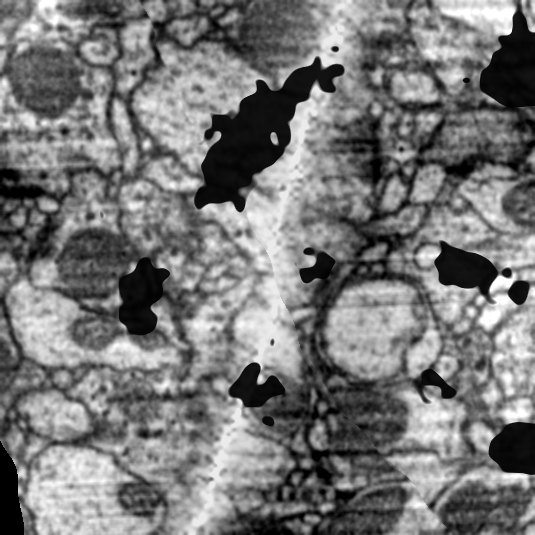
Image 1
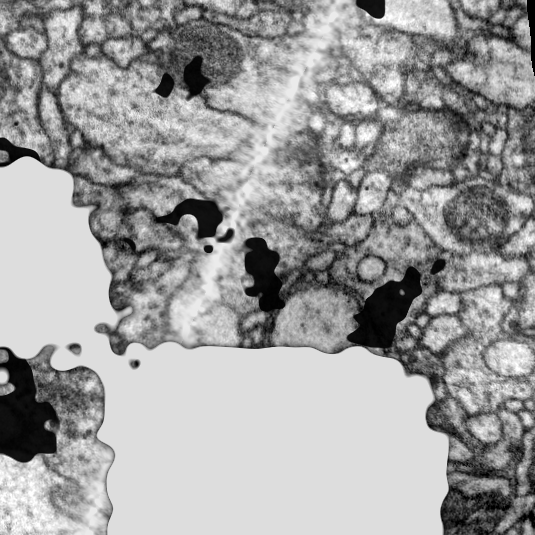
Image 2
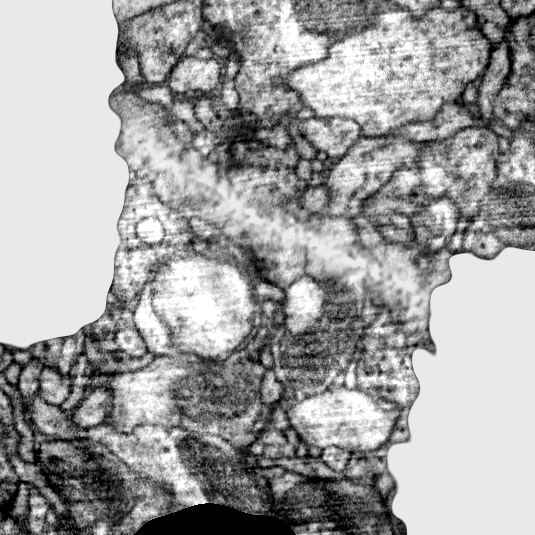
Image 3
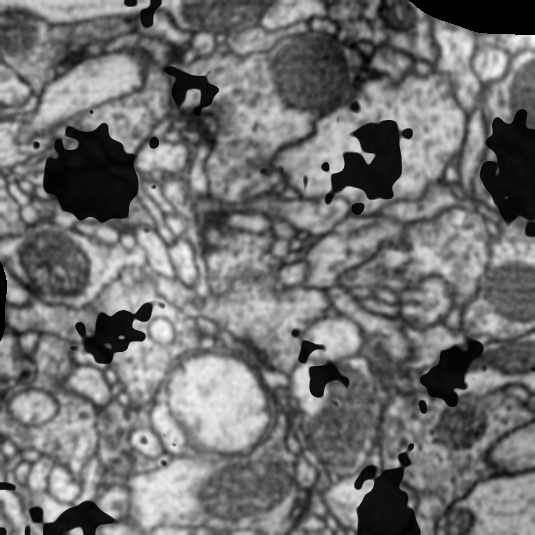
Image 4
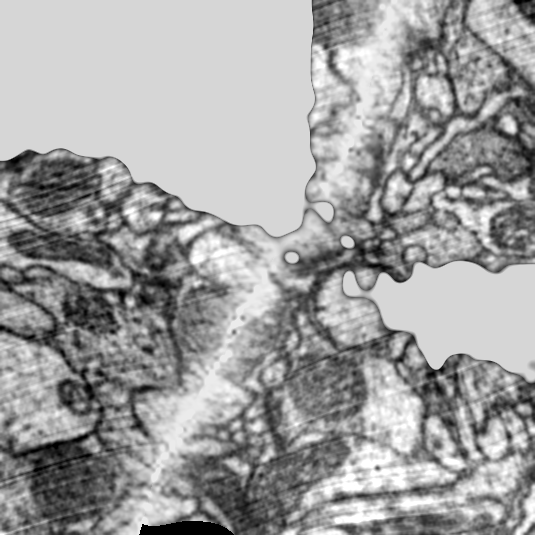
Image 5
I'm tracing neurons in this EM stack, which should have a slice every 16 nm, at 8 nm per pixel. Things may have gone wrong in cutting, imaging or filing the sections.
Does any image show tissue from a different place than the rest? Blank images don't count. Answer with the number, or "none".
none

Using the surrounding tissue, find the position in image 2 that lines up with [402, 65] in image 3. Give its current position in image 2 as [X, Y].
[138, 112]

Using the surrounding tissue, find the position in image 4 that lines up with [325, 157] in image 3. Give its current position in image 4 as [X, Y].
[307, 235]

